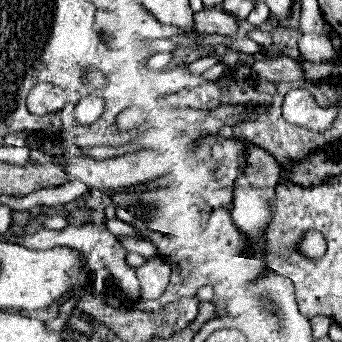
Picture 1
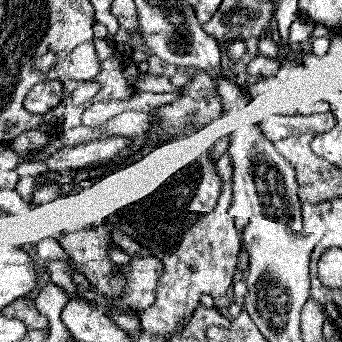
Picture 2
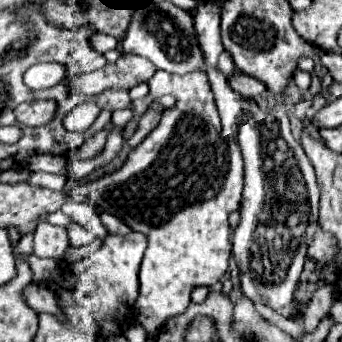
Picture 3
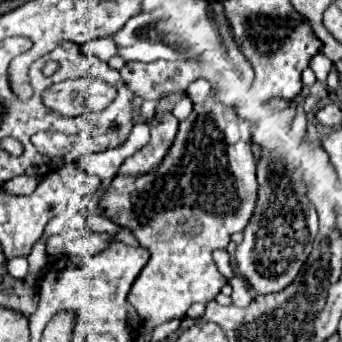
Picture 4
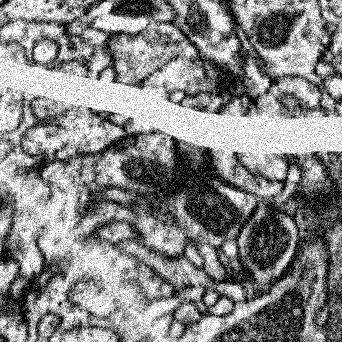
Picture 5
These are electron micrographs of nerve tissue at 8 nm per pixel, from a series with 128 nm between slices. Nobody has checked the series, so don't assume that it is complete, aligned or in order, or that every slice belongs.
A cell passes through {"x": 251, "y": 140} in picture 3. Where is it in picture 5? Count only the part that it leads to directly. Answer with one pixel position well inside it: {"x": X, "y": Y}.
{"x": 269, "y": 242}

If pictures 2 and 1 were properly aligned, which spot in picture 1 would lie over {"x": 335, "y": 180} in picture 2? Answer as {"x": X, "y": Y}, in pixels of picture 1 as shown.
{"x": 324, "y": 158}

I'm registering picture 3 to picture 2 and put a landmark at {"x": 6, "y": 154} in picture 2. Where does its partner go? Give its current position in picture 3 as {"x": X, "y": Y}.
{"x": 11, "y": 166}

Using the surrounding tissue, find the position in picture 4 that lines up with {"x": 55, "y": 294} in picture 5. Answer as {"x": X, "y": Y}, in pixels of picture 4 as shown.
{"x": 61, "y": 281}

